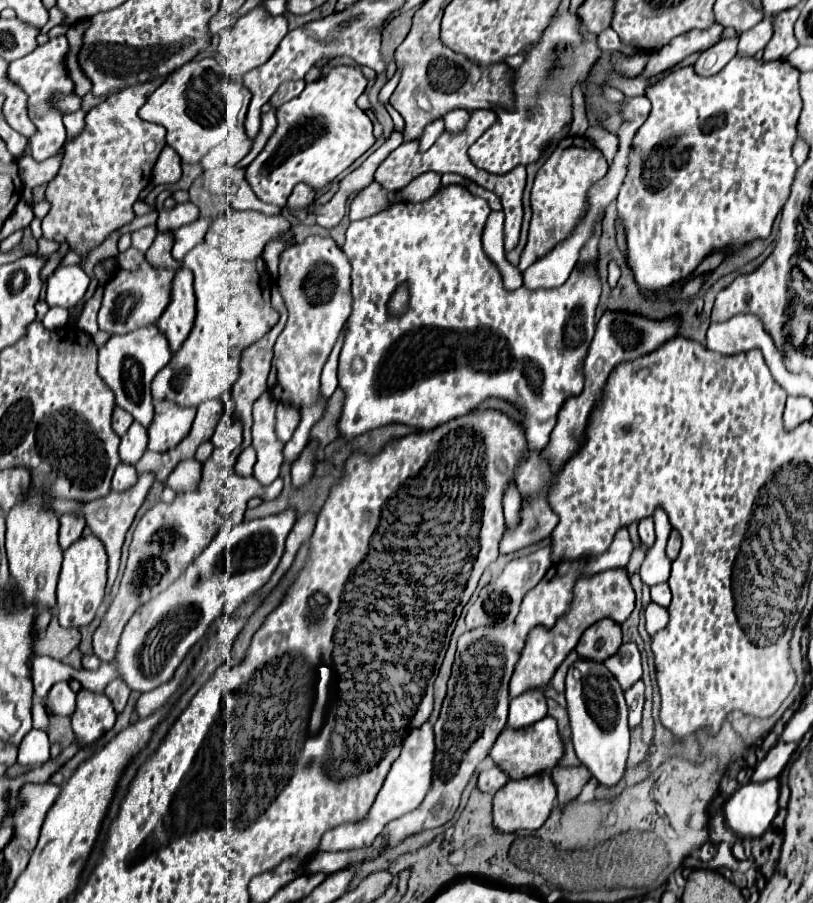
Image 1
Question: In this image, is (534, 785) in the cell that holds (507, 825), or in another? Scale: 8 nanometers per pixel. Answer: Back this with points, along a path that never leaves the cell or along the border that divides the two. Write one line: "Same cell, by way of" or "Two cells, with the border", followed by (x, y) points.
Same cell, by way of (522, 807)

